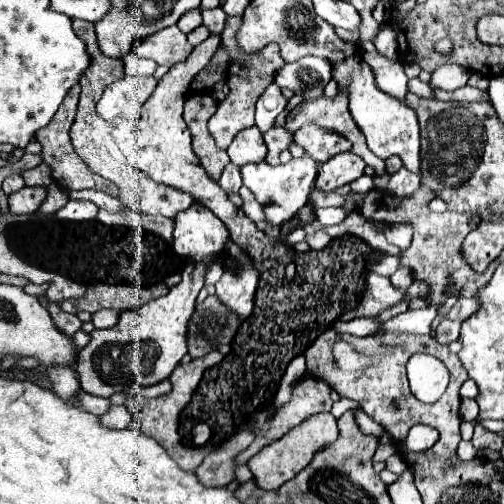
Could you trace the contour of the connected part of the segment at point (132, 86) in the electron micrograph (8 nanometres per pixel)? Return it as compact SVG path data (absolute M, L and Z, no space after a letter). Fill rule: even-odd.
M125 76L113 84L109 84L97 102L97 114L101 118L113 118L119 114L139 114L143 104L149 100L157 86L157 80L153 76L149 78L137 78L137 76Z

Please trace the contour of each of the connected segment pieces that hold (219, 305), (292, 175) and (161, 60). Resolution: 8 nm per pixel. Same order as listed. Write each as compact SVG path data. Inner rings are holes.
M207 296L203 302L195 304L195 312L193 312L193 316L189 318L189 324L187 324L189 356L191 358L205 356L205 354L209 354L211 350L215 350L223 344L231 344L239 326L241 326L241 318L233 310L229 310L217 296Z
M303 156L299 160L291 160L279 166L269 166L267 162L245 164L241 168L241 178L243 178L243 184L263 204L267 222L273 226L281 226L293 216L297 216L297 212L307 204L307 196L315 186L315 178L317 178L317 162L309 156Z
M167 26L149 36L141 36L135 40L132 48L138 55L151 58L163 66L173 66L187 60L191 50L193 46L187 42L187 36L177 26Z

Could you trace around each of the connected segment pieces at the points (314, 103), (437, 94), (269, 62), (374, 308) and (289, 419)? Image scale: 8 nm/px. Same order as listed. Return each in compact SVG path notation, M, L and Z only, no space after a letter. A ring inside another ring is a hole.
M339 90L335 98L319 96L315 100L305 100L289 112L285 128L289 128L291 132L295 132L307 124L333 128L333 132L341 132L341 136L351 140L351 144L353 144L351 152L353 154L361 156L369 166L373 166L377 176L383 176L385 174L385 162L381 158L377 158L367 148L365 136L361 134L361 130L357 128L353 116L349 112L348 100L349 94L345 90Z
M431 84L431 90L433 90L433 98L437 100L445 100L445 102L477 102L477 100L487 100L487 92L483 90L477 90L477 88L471 88L471 86L463 86L455 92L445 92L445 90L439 90L437 86Z
M229 16L225 22L225 30L221 32L221 44L227 50L227 54L231 56L231 64L227 70L229 72L229 88L231 88L229 100L219 102L217 112L209 120L211 134L217 142L217 146L223 150L231 144L231 140L235 138L237 132L251 128L255 124L255 102L265 92L265 88L275 80L275 74L285 64L285 60L281 58L279 48L275 44L269 44L257 56L241 56L241 52L237 52L237 46L233 44L233 36L237 34L237 24L241 24L241 16Z
M367 274L365 276L365 294L361 296L359 306L345 312L343 320L353 320L357 316L359 318L379 316L381 310L393 306L399 300L403 300L403 294L391 286L389 278L383 278L377 274Z
M301 378L295 382L291 400L285 402L273 416L271 428L253 440L253 444L237 456L237 464L245 464L253 454L257 454L263 446L269 446L271 442L285 436L289 430L305 422L309 416L319 412L331 412L333 400L331 400L331 386L323 380L313 378Z

